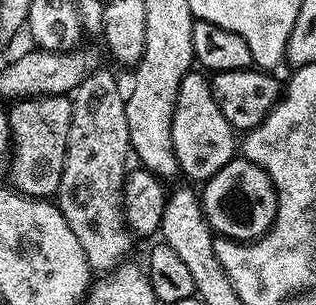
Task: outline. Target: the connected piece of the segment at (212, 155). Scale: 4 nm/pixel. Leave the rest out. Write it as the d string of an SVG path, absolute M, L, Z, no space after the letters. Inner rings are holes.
M193 71L182 79L172 120L172 150L180 164L180 173L190 180L209 181L238 153L238 133L222 115L222 107L212 94L211 80L203 72ZM204 76L204 77L203 77Z

